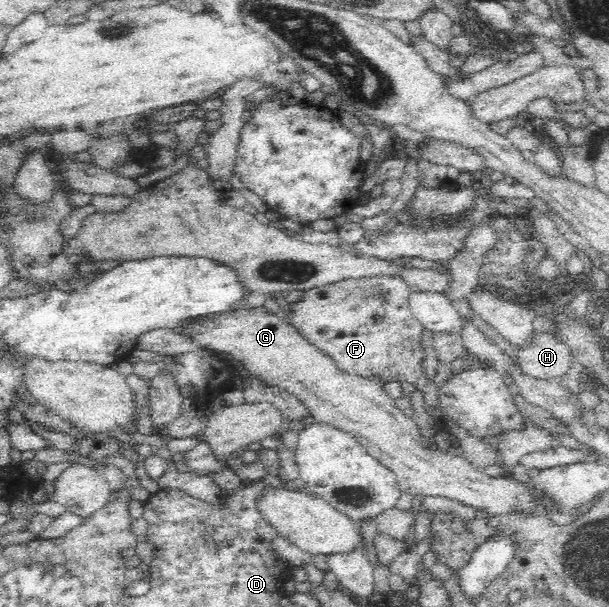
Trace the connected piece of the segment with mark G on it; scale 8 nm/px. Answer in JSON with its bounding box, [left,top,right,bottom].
[175,306,568,520]

